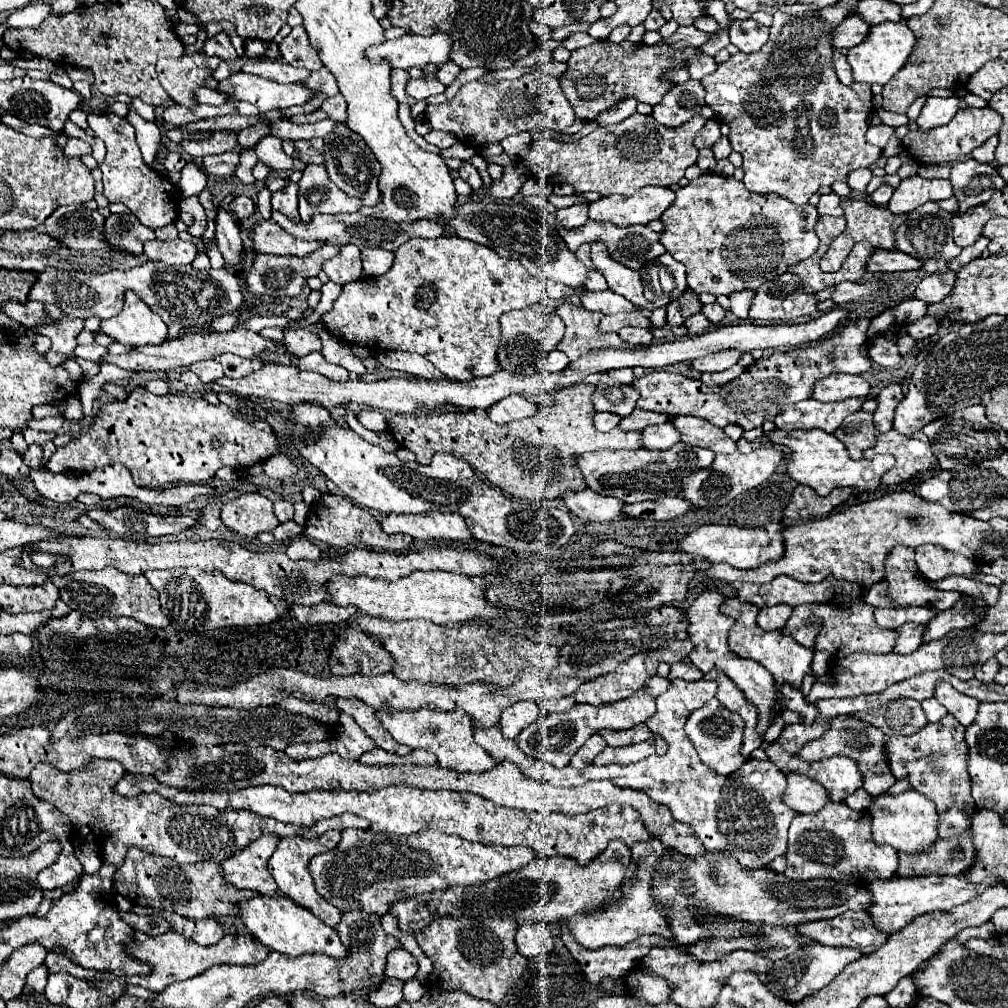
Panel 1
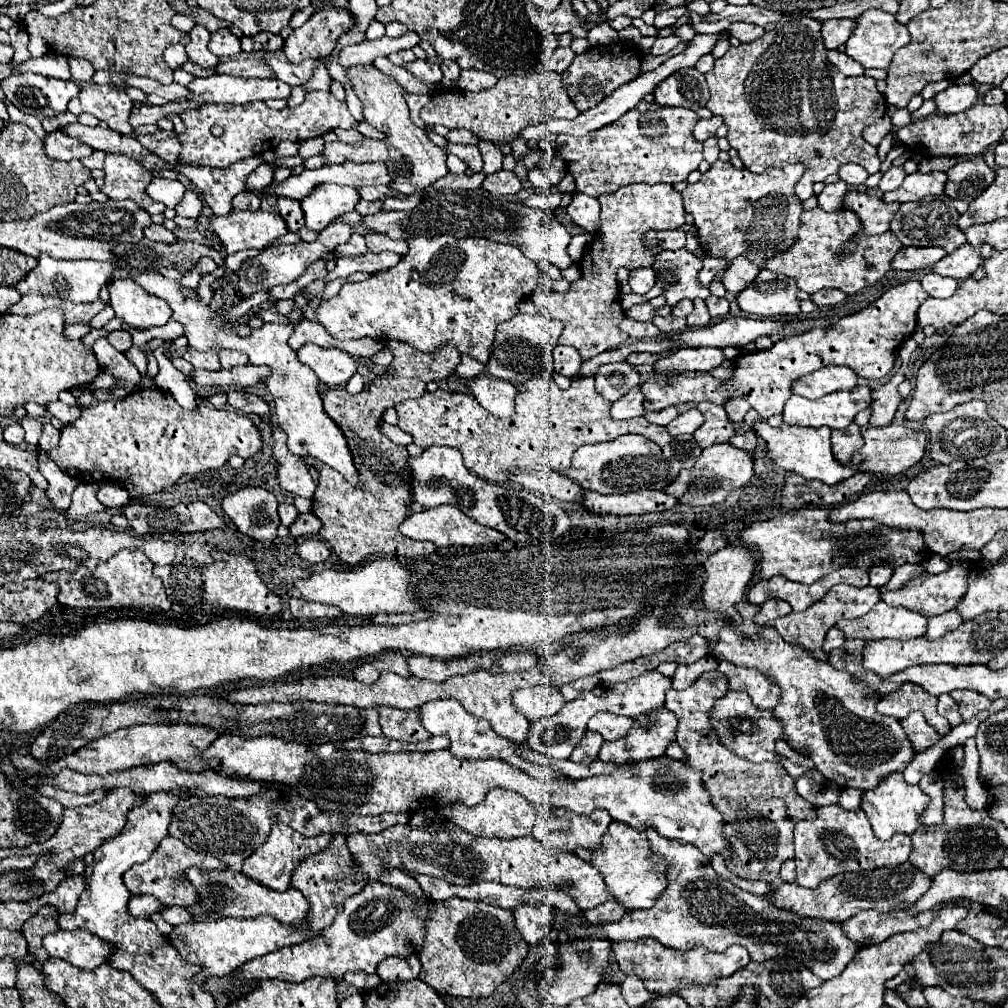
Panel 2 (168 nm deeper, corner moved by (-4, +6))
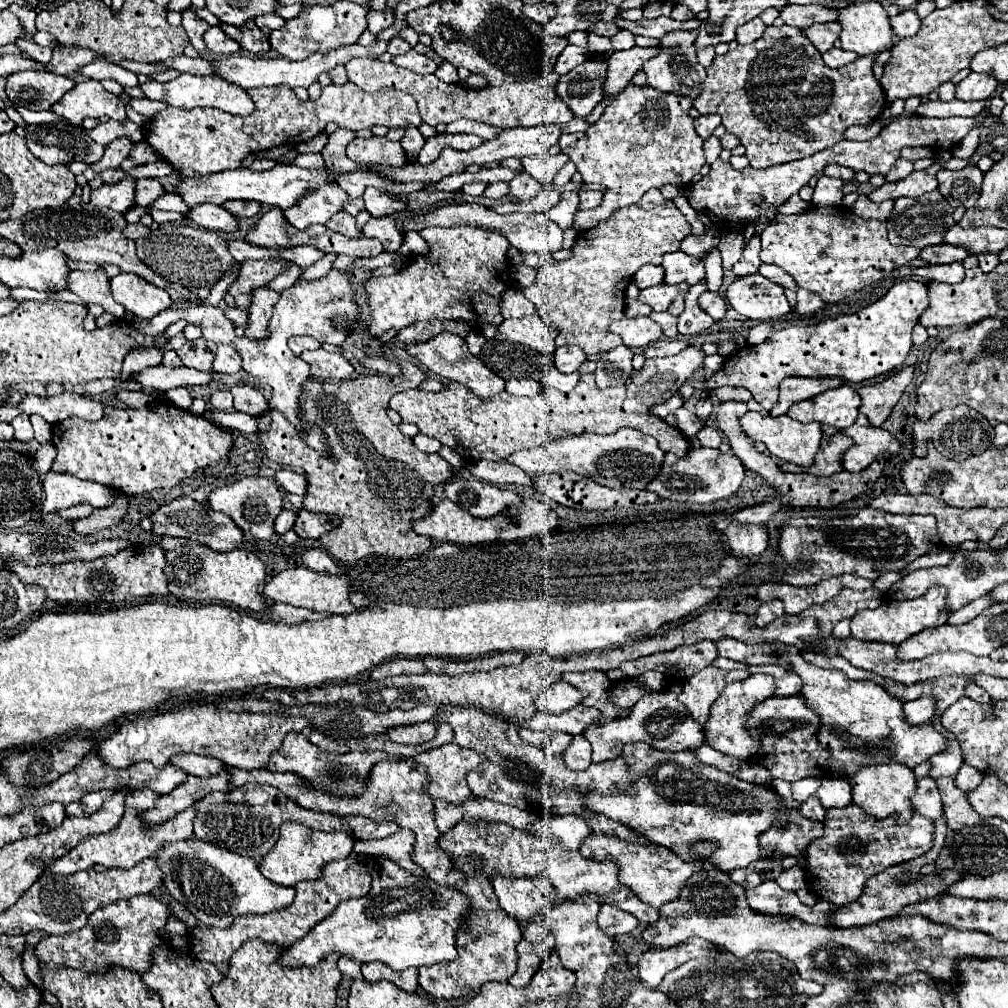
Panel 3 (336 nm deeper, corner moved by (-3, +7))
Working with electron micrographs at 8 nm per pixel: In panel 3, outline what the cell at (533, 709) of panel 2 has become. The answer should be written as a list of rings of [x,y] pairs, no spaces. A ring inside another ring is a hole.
[[[558,680],[536,696],[536,710],[548,710],[552,714],[560,714],[560,712],[580,704],[586,696],[588,694],[584,690],[578,690],[570,684],[566,684],[564,680]]]

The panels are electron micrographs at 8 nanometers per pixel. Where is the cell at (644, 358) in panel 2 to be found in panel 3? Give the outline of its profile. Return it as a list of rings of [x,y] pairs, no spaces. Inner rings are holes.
[[[658,340],[658,342],[654,342],[650,348],[644,350],[644,356],[646,356],[646,358],[672,356],[672,354],[682,352],[684,348],[688,348],[688,344],[686,344],[686,342],[680,342],[680,340]]]

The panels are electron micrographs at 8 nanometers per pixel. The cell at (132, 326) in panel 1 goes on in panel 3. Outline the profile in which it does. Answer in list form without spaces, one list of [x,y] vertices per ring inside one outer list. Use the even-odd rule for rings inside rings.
[[[132,272],[114,276],[110,280],[110,290],[114,300],[138,318],[152,318],[172,304],[170,294],[164,288],[154,286]]]

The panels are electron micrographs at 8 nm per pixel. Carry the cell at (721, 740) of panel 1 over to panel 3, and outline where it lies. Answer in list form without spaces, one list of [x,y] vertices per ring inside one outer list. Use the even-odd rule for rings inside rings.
[[[774,696],[758,704],[748,716],[748,730],[762,742],[758,750],[756,764],[762,764],[770,770],[772,778],[782,778],[788,782],[796,782],[808,776],[826,776],[830,752],[820,746],[816,734],[820,730],[820,718],[806,706],[806,700],[796,696]]]

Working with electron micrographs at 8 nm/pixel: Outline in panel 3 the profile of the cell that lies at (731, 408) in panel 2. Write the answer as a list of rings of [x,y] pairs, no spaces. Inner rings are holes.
[[[722,386],[722,388],[716,388],[714,390],[714,396],[724,402],[724,400],[752,400],[752,394],[746,390],[746,388],[736,388],[736,386]]]

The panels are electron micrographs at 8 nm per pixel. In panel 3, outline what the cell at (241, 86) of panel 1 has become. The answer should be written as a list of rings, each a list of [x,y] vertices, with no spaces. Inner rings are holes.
[[[180,74],[178,78],[170,80],[170,82],[146,82],[140,86],[144,96],[148,100],[160,100],[166,102],[174,108],[180,110],[192,110],[192,108],[218,108],[222,112],[234,114],[234,116],[248,116],[254,110],[254,102],[252,98],[246,94],[244,88],[234,86],[230,82],[222,82],[222,78],[214,78],[214,76],[192,76],[192,74]]]

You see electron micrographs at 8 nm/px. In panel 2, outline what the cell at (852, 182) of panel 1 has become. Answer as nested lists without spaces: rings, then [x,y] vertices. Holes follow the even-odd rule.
[[[849,163],[849,165],[843,165],[841,169],[839,169],[839,173],[837,173],[849,187],[857,187],[857,185],[861,185],[861,183],[865,183],[867,181],[867,177],[869,177],[869,173],[863,169],[863,167],[859,167],[857,163]]]

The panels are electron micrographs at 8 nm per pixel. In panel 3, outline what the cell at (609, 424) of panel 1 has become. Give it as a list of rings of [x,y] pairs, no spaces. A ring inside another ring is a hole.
[[[688,346],[676,356],[670,358],[652,358],[646,360],[640,372],[634,372],[630,376],[630,382],[626,384],[626,400],[624,400],[624,412],[634,412],[634,414],[644,414],[650,410],[650,406],[656,406],[668,398],[672,398],[690,376],[692,372],[702,364],[704,354],[698,346]]]

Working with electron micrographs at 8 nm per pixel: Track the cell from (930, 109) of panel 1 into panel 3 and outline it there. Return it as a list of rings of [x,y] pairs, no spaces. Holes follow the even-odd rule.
[[[970,72],[962,82],[956,84],[956,98],[960,100],[986,100],[998,88],[998,80],[992,74]]]

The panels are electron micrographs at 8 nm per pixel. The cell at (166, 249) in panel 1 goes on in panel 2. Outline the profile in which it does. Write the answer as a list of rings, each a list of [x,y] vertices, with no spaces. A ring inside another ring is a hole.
[[[149,225],[149,227],[145,229],[145,237],[147,237],[147,239],[151,239],[151,241],[167,243],[167,245],[171,245],[171,243],[177,243],[177,241],[179,241],[179,239],[177,239],[177,235],[175,235],[173,231],[165,229],[163,225]]]

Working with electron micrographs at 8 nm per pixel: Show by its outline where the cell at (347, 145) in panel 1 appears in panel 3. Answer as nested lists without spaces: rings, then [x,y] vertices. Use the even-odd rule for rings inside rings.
[[[366,188],[364,192],[364,202],[366,202],[366,210],[372,214],[372,216],[388,216],[388,214],[394,214],[394,212],[400,212],[400,210],[406,210],[406,204],[382,194],[380,190],[376,188]]]

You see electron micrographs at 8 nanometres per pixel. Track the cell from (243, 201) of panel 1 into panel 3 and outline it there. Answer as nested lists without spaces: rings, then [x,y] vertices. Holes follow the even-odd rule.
[[[230,200],[230,202],[224,202],[222,208],[230,210],[230,214],[234,214],[236,218],[252,218],[260,212],[260,204],[248,202],[248,200]]]

